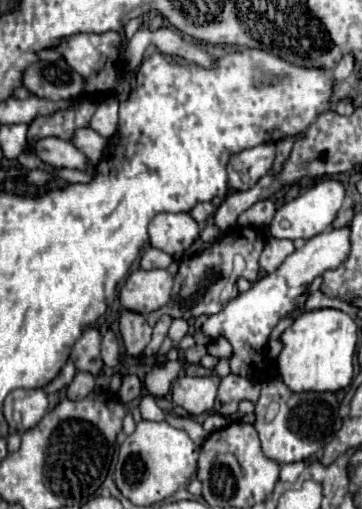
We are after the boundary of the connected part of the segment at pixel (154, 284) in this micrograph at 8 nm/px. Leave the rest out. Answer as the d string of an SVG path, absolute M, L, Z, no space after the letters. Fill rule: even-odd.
M136 270L120 288L120 304L126 310L148 316L162 308L172 294L172 276L166 270Z

